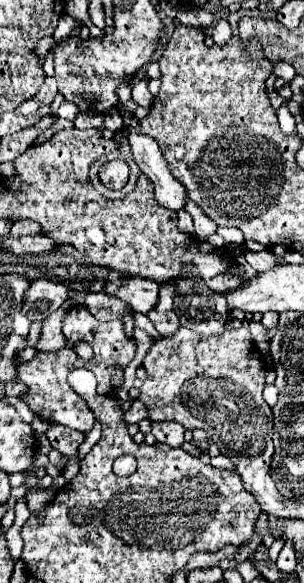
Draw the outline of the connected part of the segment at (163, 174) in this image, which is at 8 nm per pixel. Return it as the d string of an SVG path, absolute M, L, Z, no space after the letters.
M123 113L123 127L131 131L131 151L133 159L139 165L139 169L151 179L155 201L171 211L185 209L187 203L187 191L185 187L171 175L167 161L163 159L159 145L155 139L147 139L139 135L139 121L133 117L133 113Z

